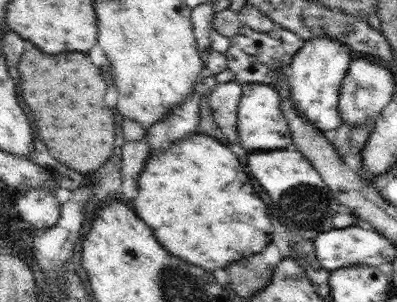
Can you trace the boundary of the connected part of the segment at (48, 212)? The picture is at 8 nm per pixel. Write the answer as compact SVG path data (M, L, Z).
M26 189L26 195L17 199L17 211L25 220L29 221L35 229L49 229L60 218L59 201L55 194L44 190Z

